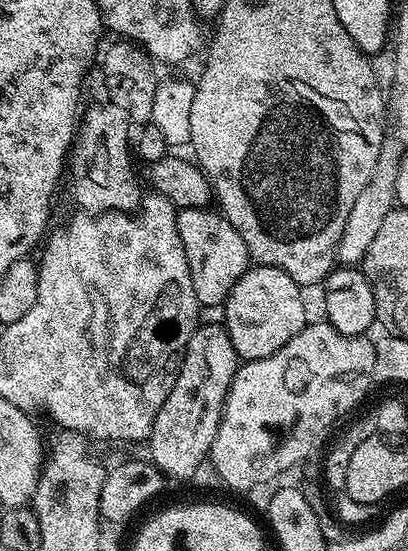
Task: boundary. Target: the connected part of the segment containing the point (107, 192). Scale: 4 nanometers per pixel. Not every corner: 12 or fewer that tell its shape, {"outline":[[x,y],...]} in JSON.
{"outline":[[81,114],[68,177],[81,212],[133,214],[130,117]]}

